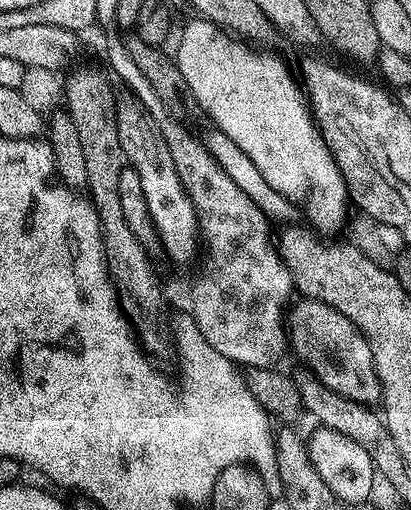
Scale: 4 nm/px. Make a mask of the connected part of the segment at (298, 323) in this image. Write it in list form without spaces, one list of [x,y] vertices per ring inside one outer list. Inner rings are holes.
[[[301,300],[287,318],[287,338],[291,343],[291,354],[306,366],[305,370],[322,386],[349,401],[372,407],[383,398],[381,380],[373,363],[369,342],[360,328],[347,316],[322,302]]]

